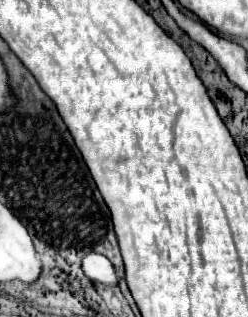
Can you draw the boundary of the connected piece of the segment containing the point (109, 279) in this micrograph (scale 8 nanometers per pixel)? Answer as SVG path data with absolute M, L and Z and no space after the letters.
M87 253L81 261L81 269L91 281L105 283L105 285L117 285L117 277L115 277L115 269L111 261L99 253Z

